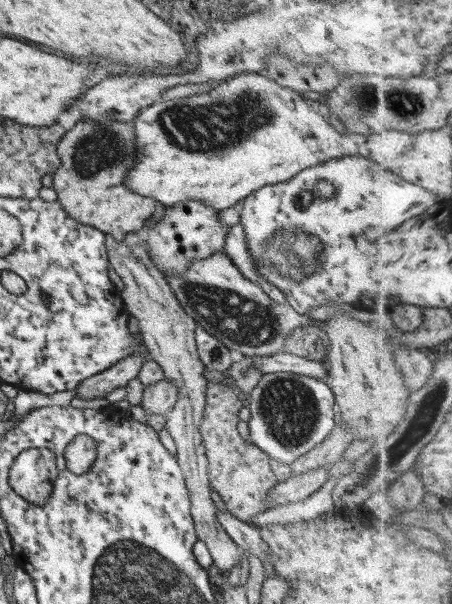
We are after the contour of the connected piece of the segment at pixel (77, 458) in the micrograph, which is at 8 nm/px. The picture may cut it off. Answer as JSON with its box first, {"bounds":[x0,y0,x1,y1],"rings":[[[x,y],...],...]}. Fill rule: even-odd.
{"bounds":[64,435,98,474],"rings":[[[78,435],[64,450],[66,469],[75,474],[83,474],[93,469],[98,457],[96,441],[88,435]]]}

